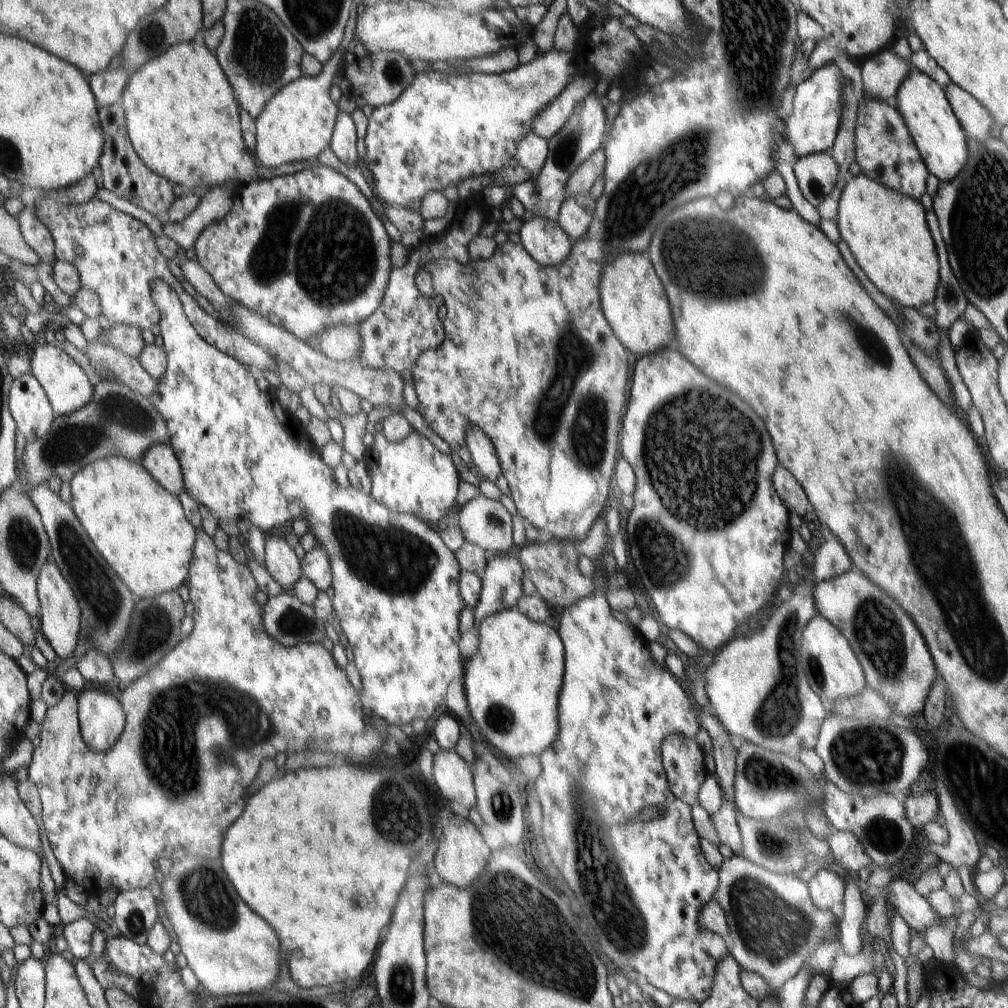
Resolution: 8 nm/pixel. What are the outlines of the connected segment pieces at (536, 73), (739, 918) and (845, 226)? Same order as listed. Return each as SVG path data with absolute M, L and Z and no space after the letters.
M553 47L542 56L537 56L528 64L518 65L514 70L504 74L492 73L474 73L474 72L460 72L458 75L449 75L448 73L441 73L433 70L427 72L415 72L412 84L404 90L398 97L396 102L375 108L373 113L369 116L368 126L364 142L366 146L366 154L360 158L359 165L366 166L366 170L372 176L373 194L382 202L401 209L408 209L409 211L418 213L421 209L422 199L429 192L439 192L446 190L448 186L460 186L466 179L470 177L479 177L484 174L486 176L492 175L502 167L508 167L508 162L512 160L517 151L517 144L525 138L527 134L533 132L533 122L537 115L544 107L547 107L556 97L566 88L566 85L572 80L572 76L576 74L573 63L573 53L568 51L560 51Z
M736 854L724 859L718 872L719 887L715 899L729 922L729 954L736 959L741 970L760 975L771 986L771 990L778 992L799 971L801 964L822 939L833 939L838 929L838 919L830 909L816 908L807 883L795 875L772 872Z
M864 174L852 177L844 185L839 198L838 218L835 220L842 240L848 244L856 262L864 270L874 286L890 300L902 306L918 310L924 304L932 304L940 280L939 260L924 207L920 200L885 187Z

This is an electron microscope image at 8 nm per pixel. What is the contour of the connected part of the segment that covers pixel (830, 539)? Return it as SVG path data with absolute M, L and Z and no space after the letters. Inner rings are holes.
M822 525L820 531L823 540L814 552L814 566L812 566L812 574L816 576L818 583L844 574L854 566L836 535L826 525Z

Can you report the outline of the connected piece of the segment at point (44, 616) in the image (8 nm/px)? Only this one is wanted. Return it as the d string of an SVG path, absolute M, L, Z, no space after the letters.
M54 561L44 563L37 580L37 595L41 606L38 616L40 617L41 631L59 658L72 656L80 631L81 608L72 587L66 582Z

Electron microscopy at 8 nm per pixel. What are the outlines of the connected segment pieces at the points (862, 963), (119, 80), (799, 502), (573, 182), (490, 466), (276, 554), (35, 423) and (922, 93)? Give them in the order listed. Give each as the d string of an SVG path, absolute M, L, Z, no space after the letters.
M861 950L856 956L840 953L834 960L833 968L828 974L834 985L840 989L849 989L851 982L859 975L874 974L871 950Z
M123 67L88 76L88 84L94 93L97 106L121 103L122 93L129 78L130 72Z
M779 464L773 474L773 484L789 512L798 513L804 518L811 502L794 475Z
M602 148L596 150L573 172L565 186L565 196L573 197L576 195L589 194L590 188L600 176L606 164L606 157Z
M470 425L465 432L465 442L472 456L472 468L482 479L496 482L502 469L492 441L481 428Z
M284 532L268 534L265 541L264 565L270 576L283 588L294 593L294 584L302 576L301 561L288 546Z
M23 374L15 378L8 398L9 411L11 412L12 418L15 420L17 430L26 437L27 442L38 440L50 430L56 416L49 398L46 396L44 389L40 386L38 379L34 375Z
M910 67L896 92L896 106L903 116L908 132L915 142L921 159L939 182L950 182L959 174L969 157L968 136L948 102L944 88L933 78Z

